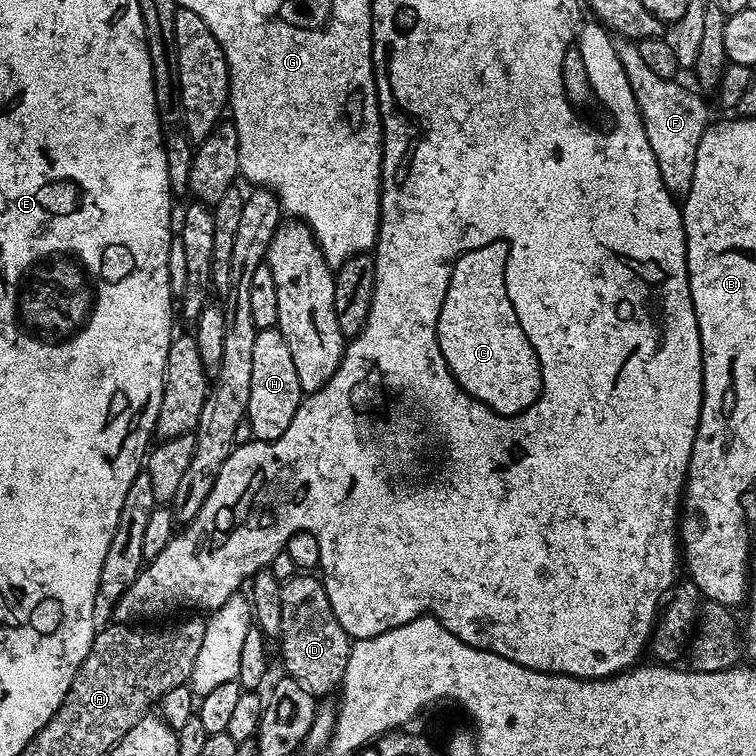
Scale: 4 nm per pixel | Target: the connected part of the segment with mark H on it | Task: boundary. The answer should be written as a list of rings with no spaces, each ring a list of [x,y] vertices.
[[[261,328],[254,338],[254,362],[250,381],[250,406],[246,422],[253,437],[258,440],[277,440],[286,434],[286,426],[298,410],[302,399],[298,373],[294,370],[294,357],[282,338],[280,329]]]

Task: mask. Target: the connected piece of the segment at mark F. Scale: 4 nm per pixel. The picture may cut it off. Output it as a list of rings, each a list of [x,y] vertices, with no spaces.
[[[620,38],[615,41],[615,46],[616,60],[622,62],[622,70],[626,70],[630,90],[634,90],[636,105],[646,126],[646,138],[650,138],[650,150],[654,150],[654,158],[658,158],[662,182],[673,197],[683,198],[687,196],[690,182],[694,178],[694,158],[698,158],[698,142],[702,142],[702,134],[710,123],[708,108],[699,96],[699,91],[696,93],[683,88],[676,78],[658,78],[658,74],[654,74],[654,70],[650,70],[650,66],[646,66],[646,61],[642,59],[639,43]]]

